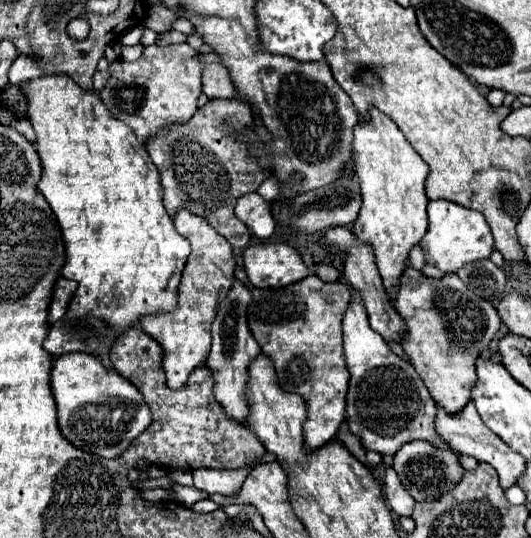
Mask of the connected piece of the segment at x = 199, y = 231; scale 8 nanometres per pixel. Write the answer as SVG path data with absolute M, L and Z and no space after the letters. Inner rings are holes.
M180 210L174 216L174 226L192 246L192 252L182 270L182 280L178 284L178 304L172 312L146 314L140 320L140 326L146 334L158 340L158 344L162 344L166 384L170 388L182 388L188 380L188 374L208 358L210 326L216 318L220 298L224 298L232 286L236 260L230 242L226 242L226 238L220 236L204 218L190 214L190 210Z

